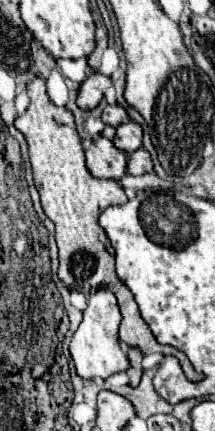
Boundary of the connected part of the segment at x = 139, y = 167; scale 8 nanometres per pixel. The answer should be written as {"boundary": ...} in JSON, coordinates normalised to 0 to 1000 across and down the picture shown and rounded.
{"boundary":[[[674,343],[628,348],[628,353],[600,362],[591,399],[600,399],[600,404],[628,404],[628,408],[637,408],[637,404],[712,399],[712,371],[702,371],[702,357],[693,357]]]}

